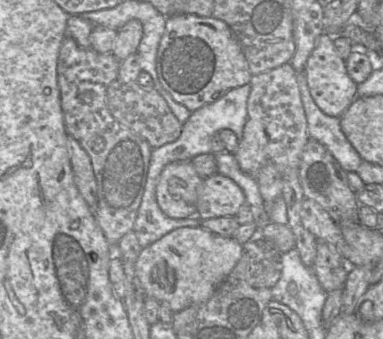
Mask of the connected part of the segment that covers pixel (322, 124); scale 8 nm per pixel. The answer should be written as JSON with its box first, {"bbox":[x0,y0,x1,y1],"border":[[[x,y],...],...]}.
{"bbox":[297,72,363,172],"border":[[[304,72],[297,74],[309,138],[324,145],[343,170],[354,172],[363,161],[344,135],[340,119],[326,115],[312,98]]]}

